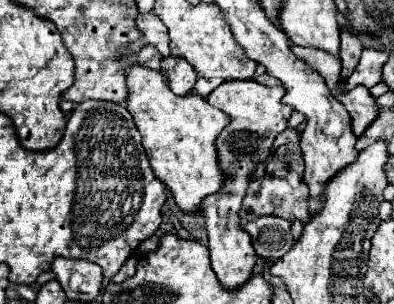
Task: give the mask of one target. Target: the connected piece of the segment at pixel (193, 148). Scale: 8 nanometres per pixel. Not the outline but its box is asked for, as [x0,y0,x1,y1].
[124,63,228,213]

